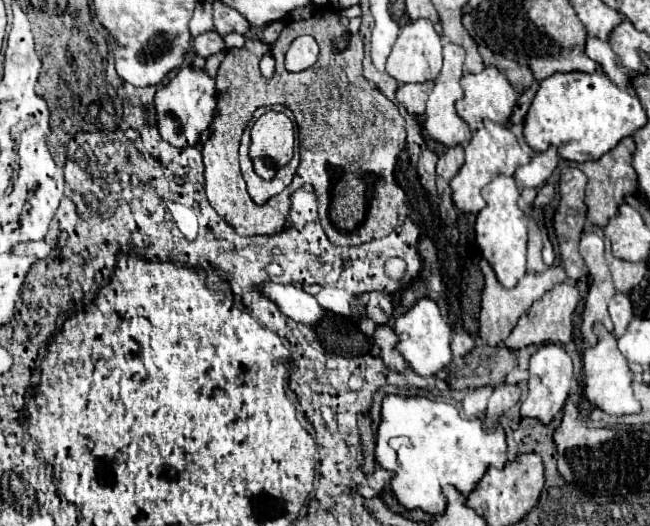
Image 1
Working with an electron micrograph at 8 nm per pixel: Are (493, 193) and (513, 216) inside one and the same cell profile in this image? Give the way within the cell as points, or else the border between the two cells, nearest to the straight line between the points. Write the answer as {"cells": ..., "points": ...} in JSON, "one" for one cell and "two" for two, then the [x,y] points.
{"cells":"one","points":[[508,199]]}

